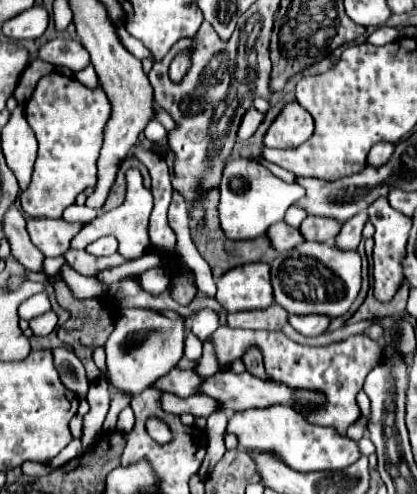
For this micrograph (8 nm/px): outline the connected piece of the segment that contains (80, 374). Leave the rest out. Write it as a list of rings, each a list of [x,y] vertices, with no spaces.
[[[55,348],[53,358],[55,358],[55,368],[57,368],[63,384],[69,390],[73,390],[79,398],[85,398],[89,380],[85,376],[85,368],[83,368],[81,360],[73,354],[71,348]]]

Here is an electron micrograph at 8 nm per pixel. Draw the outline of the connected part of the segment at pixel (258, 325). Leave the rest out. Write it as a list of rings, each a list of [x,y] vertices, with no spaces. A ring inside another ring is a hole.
[[[273,304],[265,310],[245,310],[245,312],[227,314],[227,326],[231,326],[231,328],[251,328],[251,330],[281,330],[299,344],[303,340],[303,336],[297,334],[287,324],[287,312],[279,304]]]

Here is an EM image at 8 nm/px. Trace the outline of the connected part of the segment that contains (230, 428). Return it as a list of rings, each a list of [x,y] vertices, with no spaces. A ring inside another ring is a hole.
[[[267,406],[267,410],[263,408],[253,408],[253,410],[243,410],[243,412],[235,412],[233,416],[229,416],[227,422],[227,434],[235,434],[239,444],[245,450],[269,450],[279,454],[279,458],[291,466],[297,472],[317,472],[317,470],[343,470],[347,466],[351,466],[361,454],[357,448],[357,442],[339,436],[335,432],[335,428],[325,428],[325,426],[313,426],[309,422],[305,422],[299,414],[295,414],[295,410],[291,406]]]

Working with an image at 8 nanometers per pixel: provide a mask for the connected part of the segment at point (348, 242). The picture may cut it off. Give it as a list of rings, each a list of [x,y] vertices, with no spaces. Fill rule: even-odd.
[[[361,212],[355,218],[347,220],[335,238],[335,246],[339,246],[341,250],[357,250],[357,246],[361,242],[361,232],[363,232],[363,226],[367,220],[369,220],[367,212]]]

